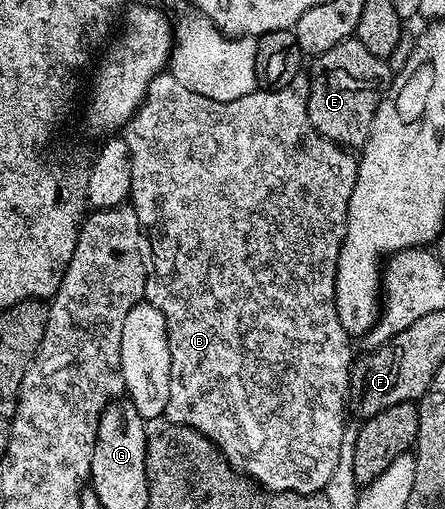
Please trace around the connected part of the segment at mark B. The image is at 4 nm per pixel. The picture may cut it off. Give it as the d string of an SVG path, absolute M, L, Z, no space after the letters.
M171 71L158 74L148 85L146 95L142 103L136 108L136 114L132 116L127 125L122 130L122 136L126 147L130 151L130 187L132 196L130 204L135 209L140 226L144 228L144 235L148 238L150 250L150 284L147 286L146 293L153 305L157 305L166 319L168 328L168 342L170 343L170 403L166 403L164 416L169 421L190 427L202 435L206 435L215 443L221 453L228 458L229 465L239 471L243 476L251 479L257 486L263 487L269 493L318 493L323 491L330 475L334 475L334 467L338 467L338 455L342 451L342 439L346 422L344 422L344 412L350 409L350 390L354 385L354 352L350 335L342 327L338 319L338 307L336 306L336 268L340 258L340 248L346 235L346 223L348 222L348 204L350 195L354 191L356 182L357 158L352 157L340 145L335 145L331 141L331 136L325 135L321 130L310 127L308 118L308 77L304 75L296 76L285 89L257 91L250 95L242 95L242 99L234 99L230 103L218 103L206 99L206 95L197 95L194 91L182 87L178 79L174 79Z

